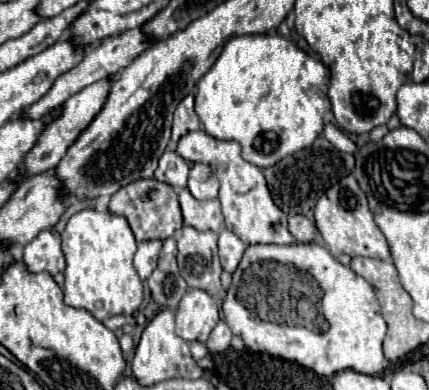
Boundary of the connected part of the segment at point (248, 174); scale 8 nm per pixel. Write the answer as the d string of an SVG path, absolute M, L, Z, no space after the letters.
M198 129L180 137L176 145L176 155L190 163L206 163L220 181L220 203L226 219L226 227L236 233L244 243L276 243L290 245L294 239L288 231L286 215L274 205L266 179L262 171L240 157L240 145L236 141L220 141L210 137L206 131Z

